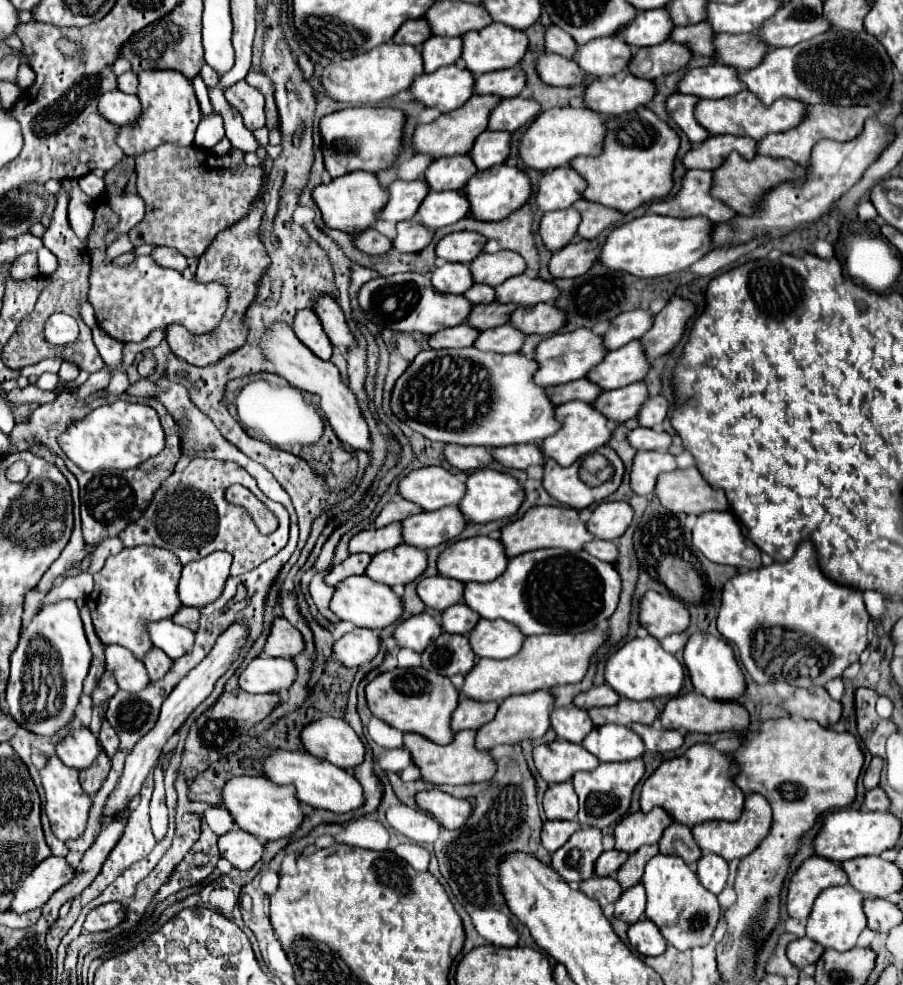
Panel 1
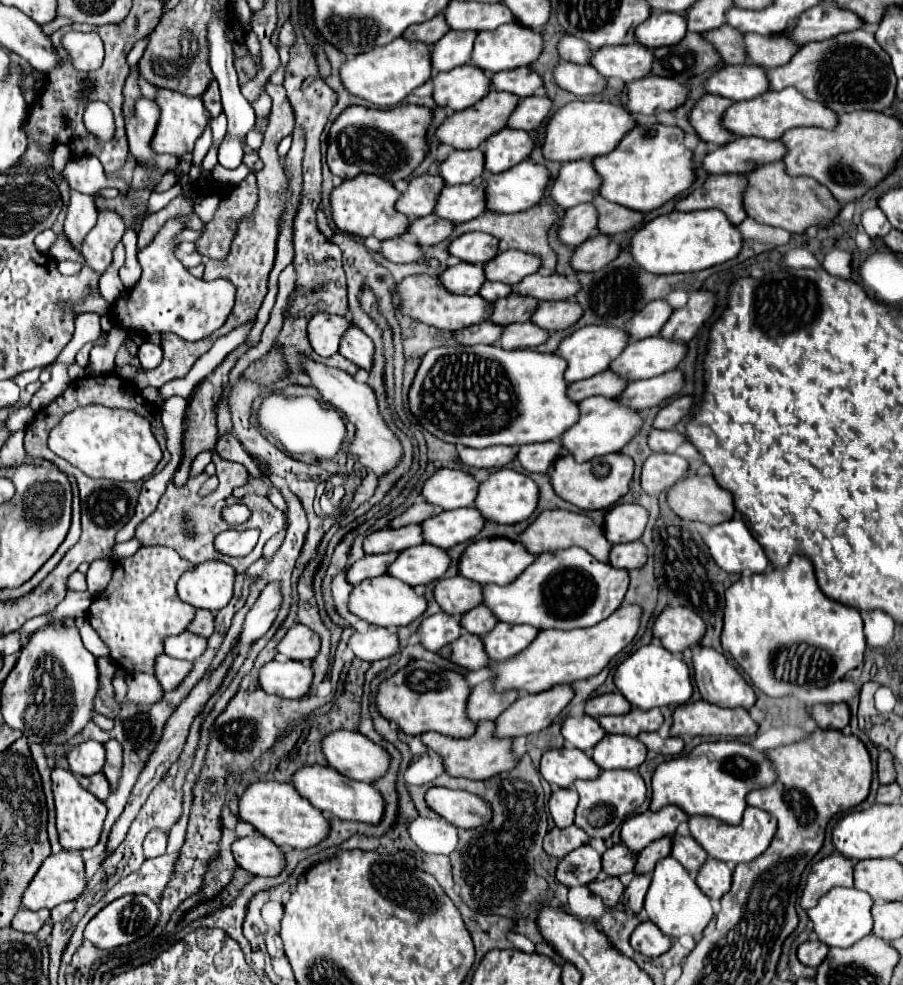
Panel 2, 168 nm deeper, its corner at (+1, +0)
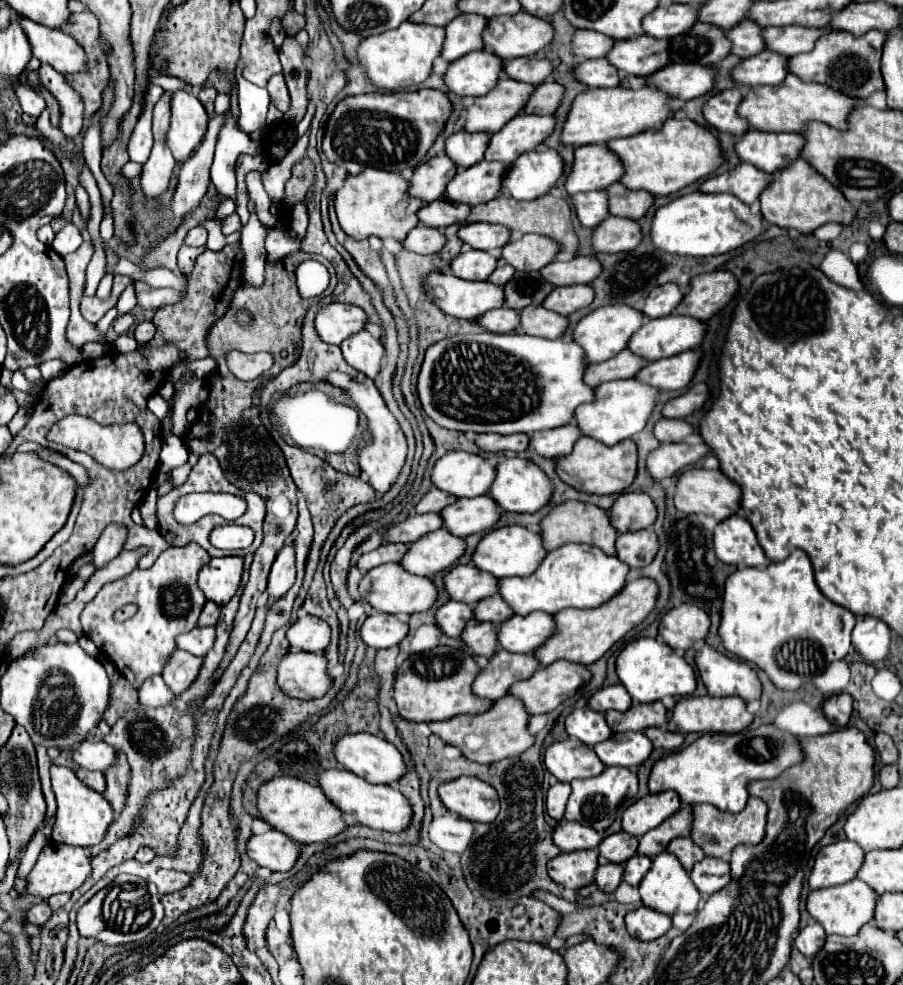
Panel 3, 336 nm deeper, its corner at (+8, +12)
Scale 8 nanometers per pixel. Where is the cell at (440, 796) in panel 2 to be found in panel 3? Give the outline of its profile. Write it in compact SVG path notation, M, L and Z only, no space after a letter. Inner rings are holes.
M459 777L443 783L439 797L449 811L473 823L491 823L499 813L497 791L477 777Z

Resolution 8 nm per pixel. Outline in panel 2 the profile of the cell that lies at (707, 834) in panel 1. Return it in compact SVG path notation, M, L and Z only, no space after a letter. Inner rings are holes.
M748 807L744 811L744 819L740 825L726 825L718 819L712 819L712 817L692 817L692 819L688 819L688 823L690 823L690 835L702 845L702 849L710 857L726 861L726 863L752 861L764 849L768 849L774 833L776 833L776 819L758 807Z

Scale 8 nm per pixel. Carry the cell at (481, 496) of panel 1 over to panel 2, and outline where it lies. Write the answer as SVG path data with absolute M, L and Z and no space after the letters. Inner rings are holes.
M498 469L498 471L490 473L490 477L486 481L480 483L474 507L482 513L482 517L486 521L512 525L512 523L526 521L534 513L536 503L538 503L538 485L530 477L526 477L524 473L518 473L514 469Z

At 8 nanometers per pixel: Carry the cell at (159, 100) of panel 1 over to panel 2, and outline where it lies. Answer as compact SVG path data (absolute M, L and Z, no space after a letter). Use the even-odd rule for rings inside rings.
M158 89L156 93L156 105L160 107L160 119L156 125L156 133L150 141L150 147L154 153L170 153L180 157L184 151L190 151L196 143L196 139L202 135L206 127L206 117L204 117L204 105L200 97L188 97L170 89Z

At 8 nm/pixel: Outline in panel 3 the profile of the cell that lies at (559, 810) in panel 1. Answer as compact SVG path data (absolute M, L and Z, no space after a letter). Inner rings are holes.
M555 783L549 793L547 793L547 813L555 819L561 821L565 813L567 799L571 795L571 785L569 783Z

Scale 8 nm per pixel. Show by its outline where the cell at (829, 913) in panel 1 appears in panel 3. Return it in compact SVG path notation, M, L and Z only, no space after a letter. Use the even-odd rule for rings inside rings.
M853 879L839 887L825 887L825 889L811 891L807 897L807 911L811 913L811 917L817 923L821 923L821 927L825 929L827 935L851 937L851 935L857 935L859 929L873 919L877 897L879 895L865 881Z

